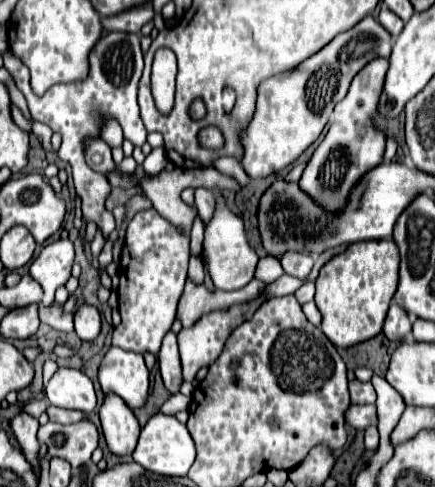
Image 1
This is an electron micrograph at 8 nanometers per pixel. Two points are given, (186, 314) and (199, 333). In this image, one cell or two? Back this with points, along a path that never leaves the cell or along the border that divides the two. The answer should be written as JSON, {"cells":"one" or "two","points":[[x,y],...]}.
{"cells":"two","points":[[182,328],[192,327],[205,313],[231,308],[233,305],[239,303],[250,302]]}

